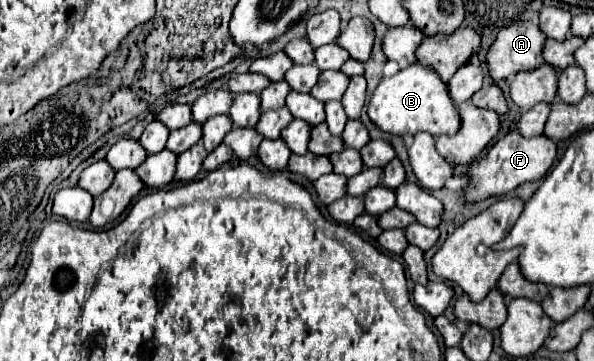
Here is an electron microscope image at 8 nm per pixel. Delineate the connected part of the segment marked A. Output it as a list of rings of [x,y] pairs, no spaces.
[[[532,20],[516,22],[502,28],[486,56],[490,76],[498,82],[516,72],[538,68],[544,62],[544,42],[546,34]]]

